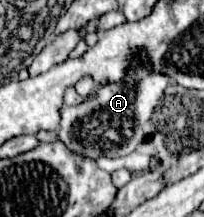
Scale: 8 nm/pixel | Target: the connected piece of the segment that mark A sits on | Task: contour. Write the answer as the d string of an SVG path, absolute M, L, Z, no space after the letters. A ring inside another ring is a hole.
M139 53L135 63L131 63L131 71L127 71L127 75L119 83L97 85L95 95L89 101L83 101L73 107L63 105L63 111L59 111L61 121L55 135L61 143L65 143L71 153L83 155L85 159L129 155L145 139L143 125L151 119L153 109L161 101L167 85L167 75L151 71L151 65ZM89 123L97 123L97 127Z

